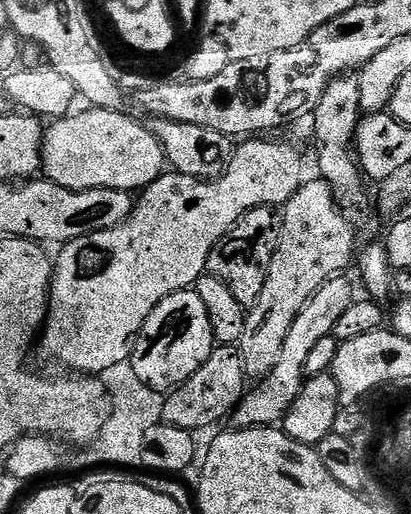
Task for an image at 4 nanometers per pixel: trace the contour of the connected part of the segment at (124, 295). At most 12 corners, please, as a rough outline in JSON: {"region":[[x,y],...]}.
{"region":[[251,137],[215,179],[164,173],[121,225],[62,244],[47,359],[130,360],[149,313],[194,288],[254,208],[305,182]]}

